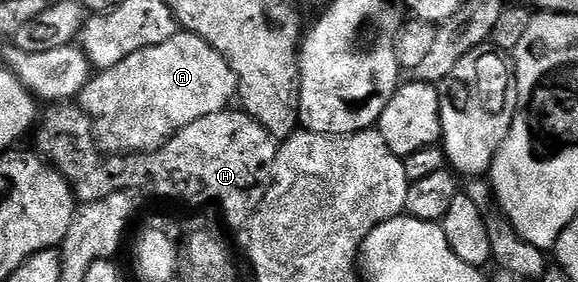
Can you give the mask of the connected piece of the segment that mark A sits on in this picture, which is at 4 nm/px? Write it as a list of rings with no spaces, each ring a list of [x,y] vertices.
[[[180,31],[176,35],[172,35],[172,39],[168,39],[168,43],[156,43],[156,47],[144,47],[140,51],[136,51],[132,55],[128,55],[128,59],[124,59],[115,69],[103,69],[91,76],[90,82],[84,87],[80,98],[80,107],[90,116],[91,122],[96,130],[96,136],[100,142],[101,148],[107,154],[133,155],[135,153],[156,153],[159,149],[163,149],[176,134],[184,127],[188,127],[197,120],[204,119],[208,115],[216,115],[223,112],[227,108],[226,105],[231,100],[235,100],[238,92],[238,76],[234,73],[226,57],[220,51],[213,49],[212,46],[204,39],[200,39],[191,33]]]

